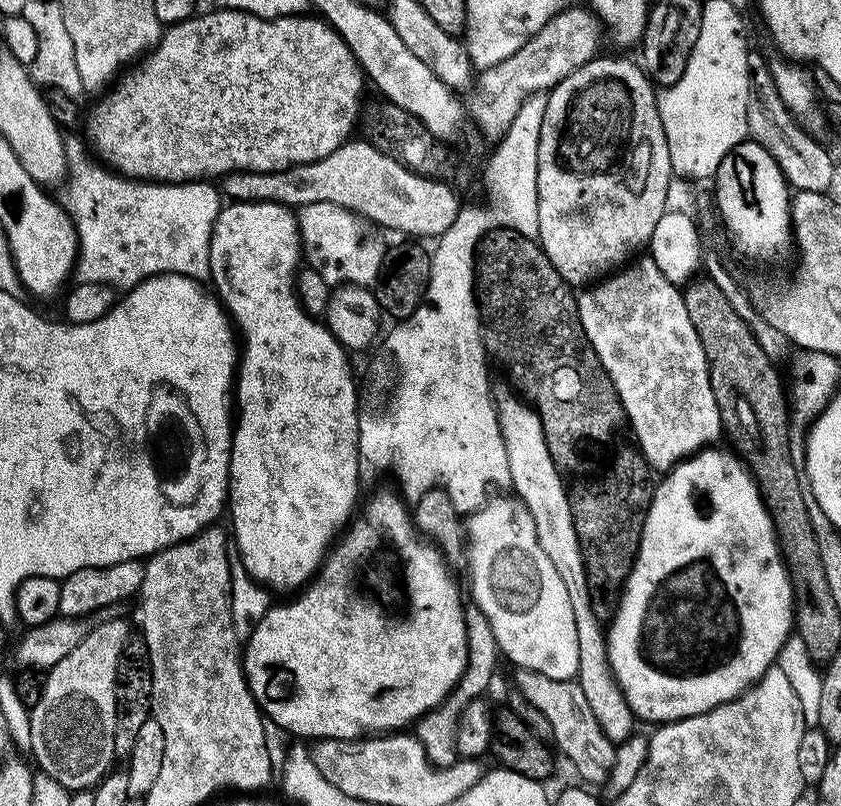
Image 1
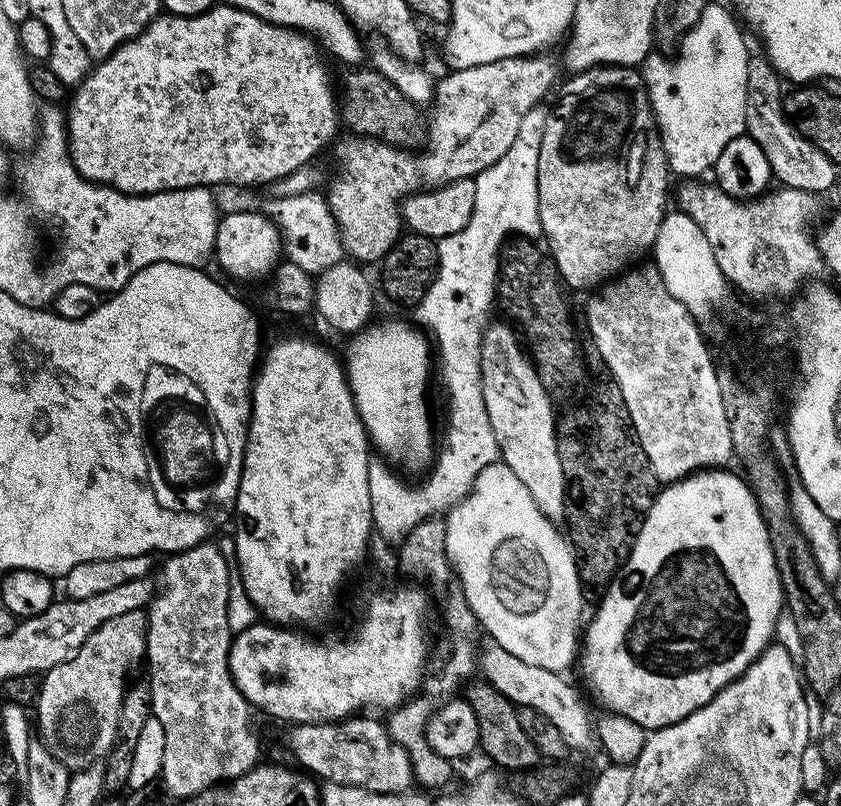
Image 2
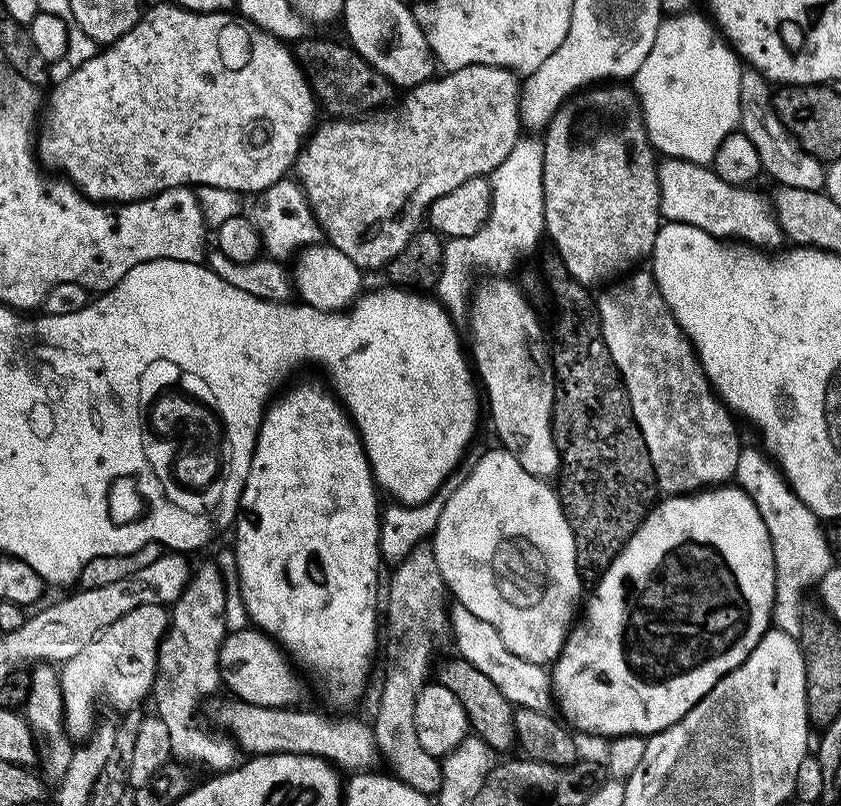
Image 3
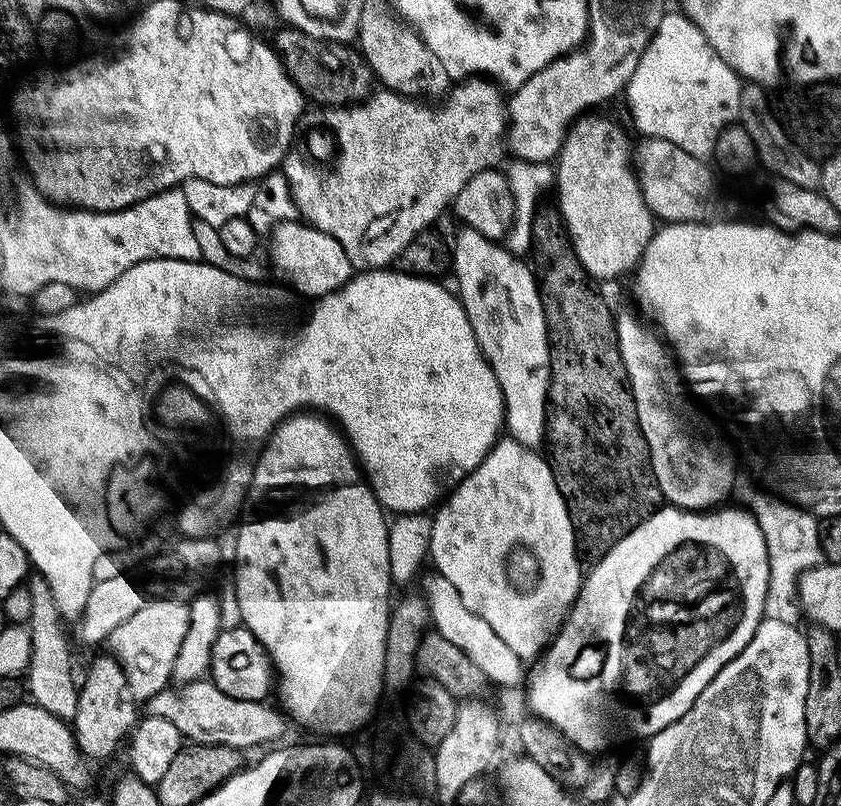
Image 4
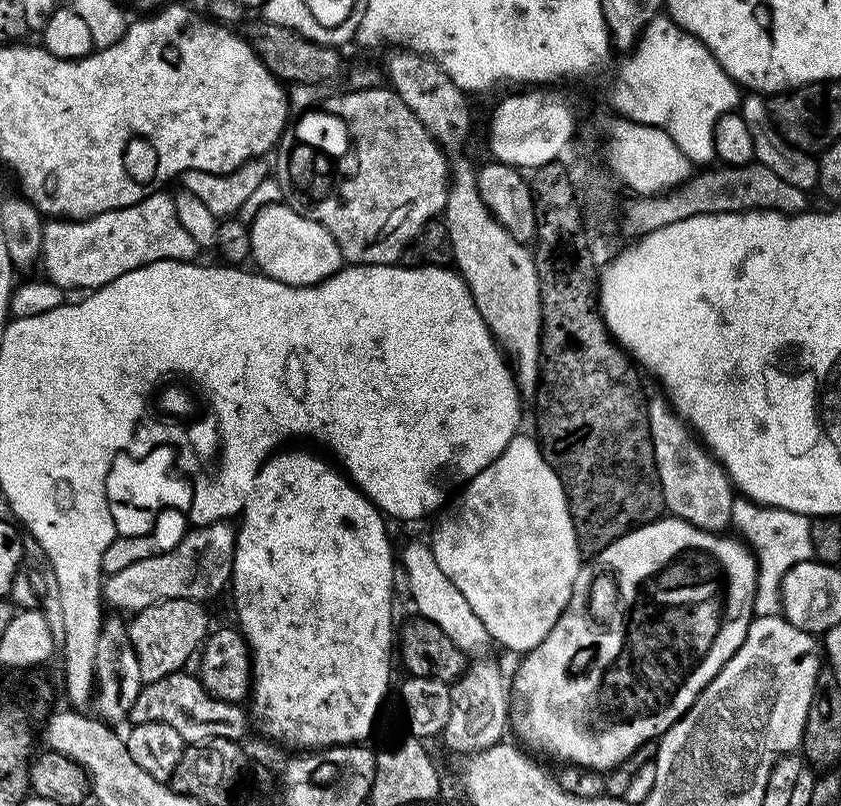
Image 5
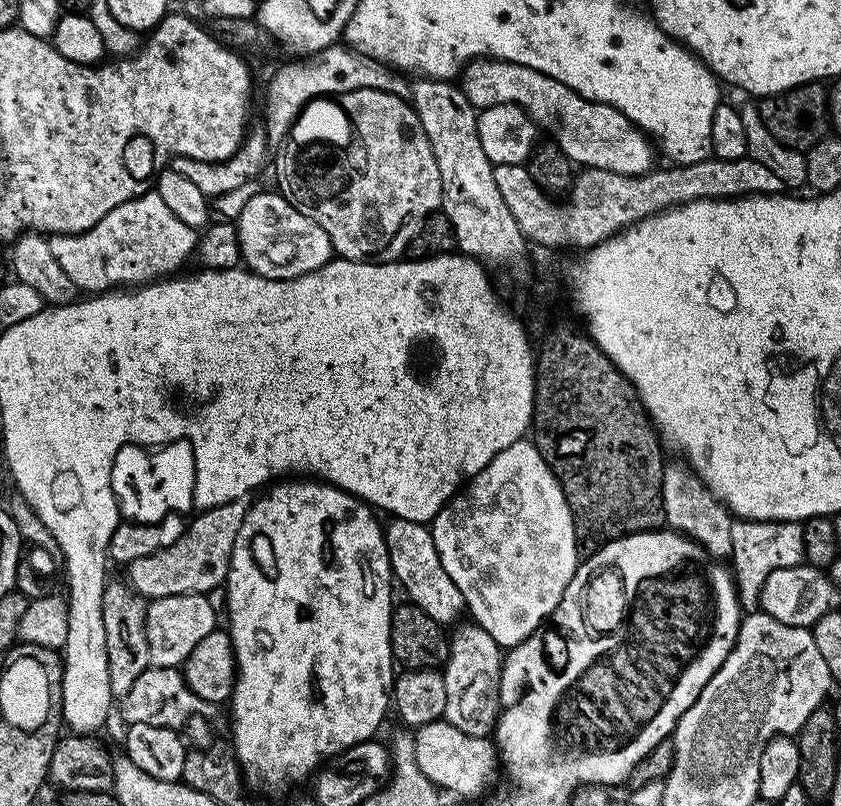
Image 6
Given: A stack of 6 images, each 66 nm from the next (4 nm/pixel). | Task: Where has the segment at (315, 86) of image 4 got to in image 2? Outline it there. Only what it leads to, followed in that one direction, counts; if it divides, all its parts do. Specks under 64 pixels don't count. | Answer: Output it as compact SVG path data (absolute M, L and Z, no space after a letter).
M352 66L344 76L344 92L338 96L338 111L343 127L349 133L358 136L367 136L369 140L381 140L383 144L405 150L420 150L425 147L428 138L428 123L423 117L421 105L408 100L392 82L387 80L381 72L371 66Z

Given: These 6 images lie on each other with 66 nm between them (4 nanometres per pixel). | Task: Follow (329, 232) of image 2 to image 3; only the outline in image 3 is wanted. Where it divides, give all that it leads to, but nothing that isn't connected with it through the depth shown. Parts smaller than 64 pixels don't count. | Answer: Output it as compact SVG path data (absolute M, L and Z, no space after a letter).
M284 177L266 190L255 195L251 221L259 234L265 253L281 262L293 257L301 248L317 244L323 239L323 232L303 187L291 177Z

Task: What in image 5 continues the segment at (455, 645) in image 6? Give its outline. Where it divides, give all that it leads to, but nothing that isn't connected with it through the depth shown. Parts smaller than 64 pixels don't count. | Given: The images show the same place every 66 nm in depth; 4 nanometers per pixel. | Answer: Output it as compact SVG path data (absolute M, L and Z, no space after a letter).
M476 660L473 664L471 661L451 689L450 722L446 722L442 733L445 746L452 752L475 754L501 743L505 739L504 731L507 733L510 728L510 688L499 666L492 660Z

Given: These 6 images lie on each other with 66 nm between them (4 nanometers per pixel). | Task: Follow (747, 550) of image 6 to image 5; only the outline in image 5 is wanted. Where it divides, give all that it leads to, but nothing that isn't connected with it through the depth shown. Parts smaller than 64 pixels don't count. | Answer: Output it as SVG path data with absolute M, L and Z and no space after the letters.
M736 498L732 502L731 527L742 537L756 557L756 593L754 613L756 616L778 616L780 610L780 587L786 572L798 566L798 562L813 559L810 530L812 520L794 510L771 508L755 504L747 498Z

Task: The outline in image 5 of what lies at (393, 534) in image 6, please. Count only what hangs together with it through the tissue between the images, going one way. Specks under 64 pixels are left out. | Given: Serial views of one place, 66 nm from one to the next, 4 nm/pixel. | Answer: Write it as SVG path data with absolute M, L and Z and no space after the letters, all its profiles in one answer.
M420 540L413 544L408 544L404 548L404 568L402 564L402 576L408 579L408 592L412 595L412 604L419 615L424 616L434 626L439 626L446 633L446 638L454 642L459 648L464 649L465 653L476 654L479 648L484 648L490 644L490 637L486 626L482 626L482 618L470 610L470 602L466 602L462 590L442 574L438 562L434 559L431 547Z

